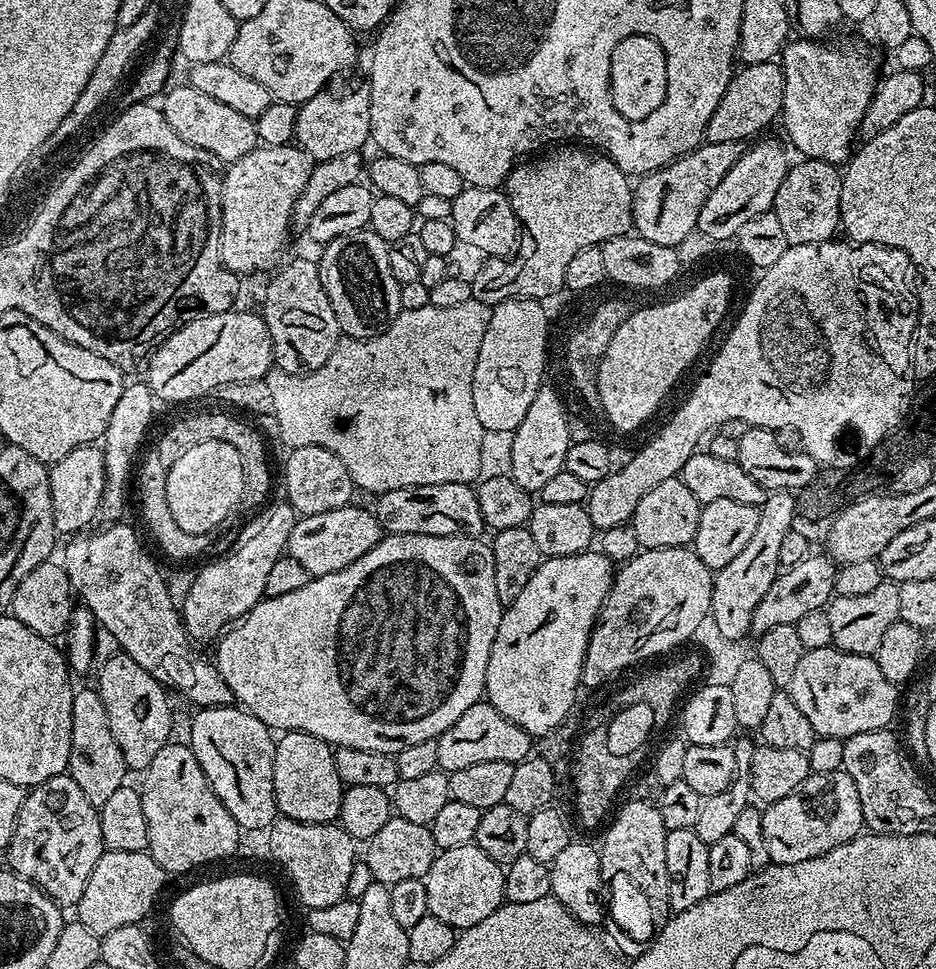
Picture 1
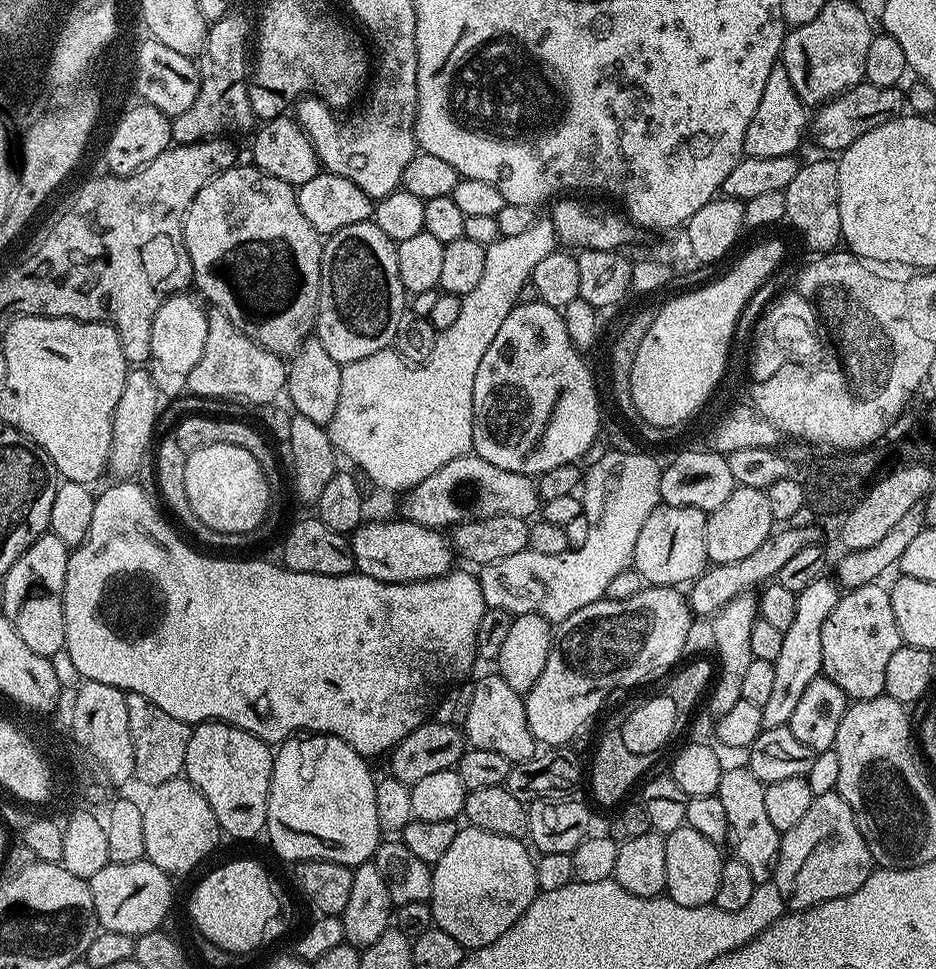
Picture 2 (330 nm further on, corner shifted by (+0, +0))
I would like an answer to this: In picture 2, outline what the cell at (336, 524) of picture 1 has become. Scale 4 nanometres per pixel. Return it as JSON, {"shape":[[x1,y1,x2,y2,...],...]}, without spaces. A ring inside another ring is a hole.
{"shape":[[401,518,401,520,376,520,373,524,368,523,361,523,360,527,350,536,352,553,356,563,355,571,359,575,369,576,387,584,409,584,419,580,433,580,453,571,454,549,449,537,443,531,427,528,407,518]]}

